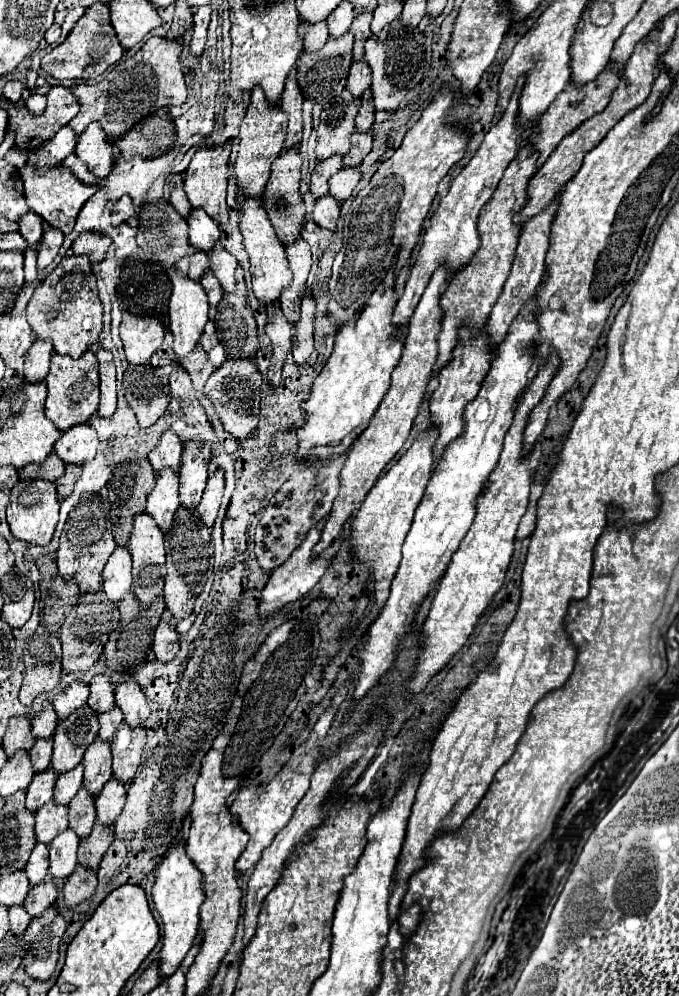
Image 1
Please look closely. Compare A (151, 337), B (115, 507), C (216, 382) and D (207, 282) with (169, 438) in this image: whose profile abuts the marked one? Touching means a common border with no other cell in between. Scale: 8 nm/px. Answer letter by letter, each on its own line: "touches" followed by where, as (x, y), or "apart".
A: apart
B: touches (148, 458)
C: apart
D: apart

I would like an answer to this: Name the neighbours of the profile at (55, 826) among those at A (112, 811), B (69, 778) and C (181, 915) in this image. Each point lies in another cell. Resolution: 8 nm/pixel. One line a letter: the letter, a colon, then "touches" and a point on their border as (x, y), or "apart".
A: apart
B: touches (59, 803)
C: apart

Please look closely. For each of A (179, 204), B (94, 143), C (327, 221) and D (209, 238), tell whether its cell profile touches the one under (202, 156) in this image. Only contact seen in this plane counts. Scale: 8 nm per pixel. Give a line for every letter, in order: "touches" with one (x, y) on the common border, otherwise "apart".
A: touches (185, 193)
B: apart
C: apart
D: touches (207, 214)

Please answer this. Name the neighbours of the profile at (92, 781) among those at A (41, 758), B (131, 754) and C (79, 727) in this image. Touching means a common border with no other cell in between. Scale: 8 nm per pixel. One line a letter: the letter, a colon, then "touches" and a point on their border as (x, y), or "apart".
A: apart
B: touches (111, 758)
C: touches (86, 749)

